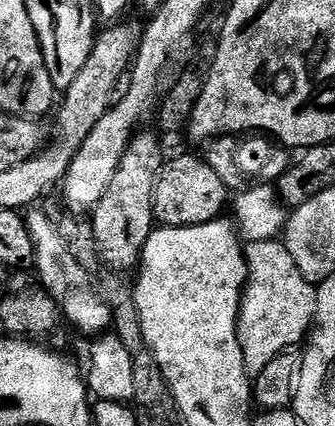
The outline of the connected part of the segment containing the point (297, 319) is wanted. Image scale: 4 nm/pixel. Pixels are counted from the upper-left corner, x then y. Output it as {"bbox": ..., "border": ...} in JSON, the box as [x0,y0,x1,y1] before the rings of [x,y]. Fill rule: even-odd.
{"bbox":[237,239,317,378],"border":[[[280,239],[251,241],[244,245],[244,250],[249,279],[245,281],[245,290],[241,298],[237,337],[243,350],[245,369],[250,377],[256,378],[279,353],[296,349],[308,337],[313,321],[317,318],[317,288],[307,278],[303,278],[303,274],[299,274],[295,258],[291,258],[291,254]]]}

